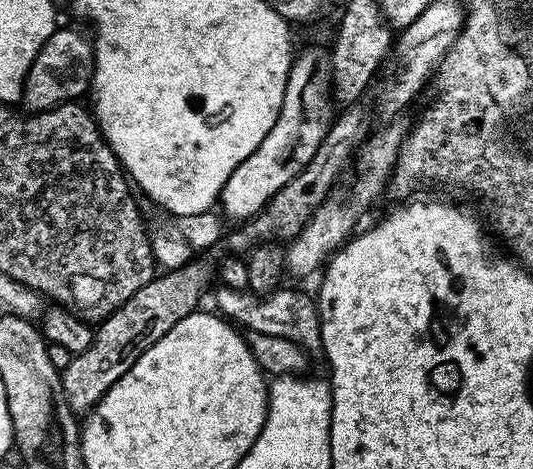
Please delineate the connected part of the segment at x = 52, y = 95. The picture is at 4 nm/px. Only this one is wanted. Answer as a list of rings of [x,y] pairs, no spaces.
[[[58,26],[56,31],[41,47],[41,52],[25,78],[23,103],[30,112],[46,111],[57,107],[60,103],[77,101],[81,94],[90,90],[93,82],[93,39],[73,27]]]

